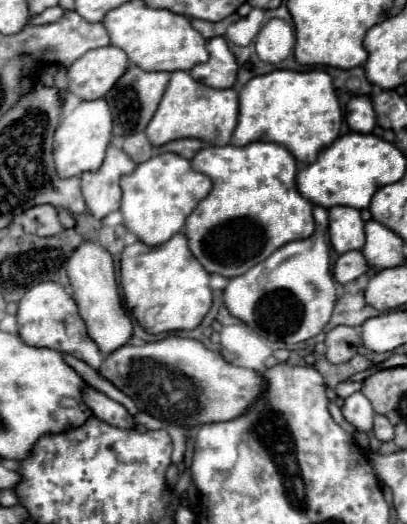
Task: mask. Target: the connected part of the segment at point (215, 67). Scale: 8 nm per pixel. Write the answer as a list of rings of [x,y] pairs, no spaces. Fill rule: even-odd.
[[[213,37],[207,43],[207,51],[211,55],[209,61],[195,65],[191,69],[191,77],[195,77],[197,81],[201,81],[213,89],[233,87],[239,67],[237,67],[235,55],[227,47],[227,41],[223,37]]]

